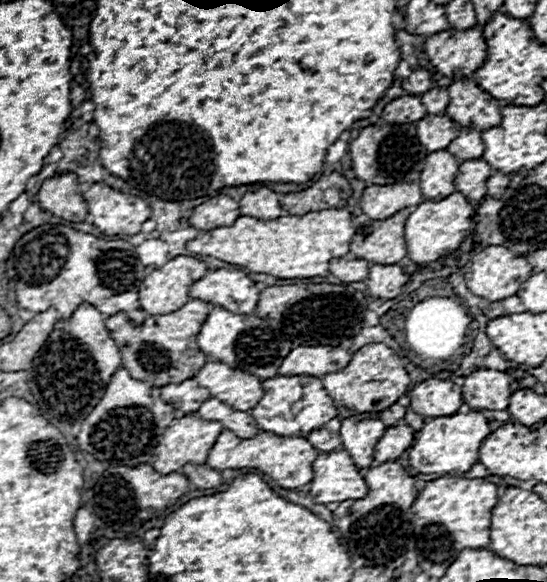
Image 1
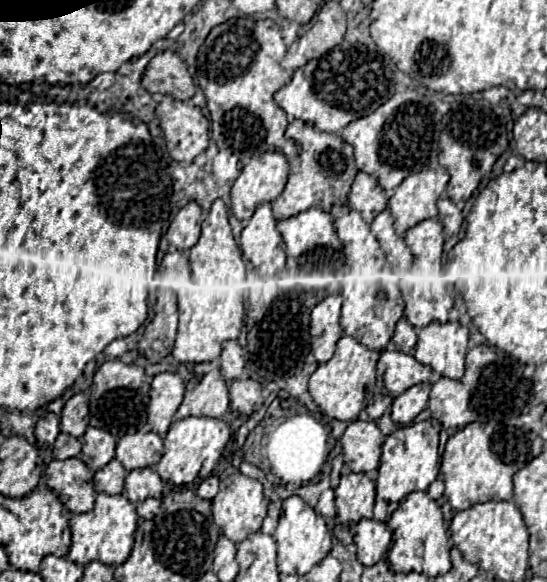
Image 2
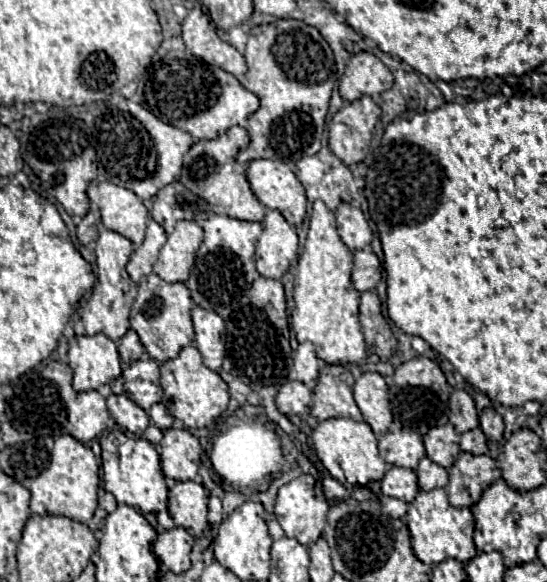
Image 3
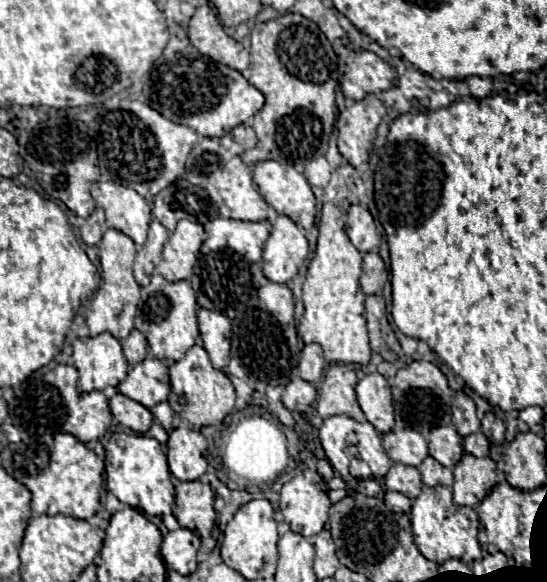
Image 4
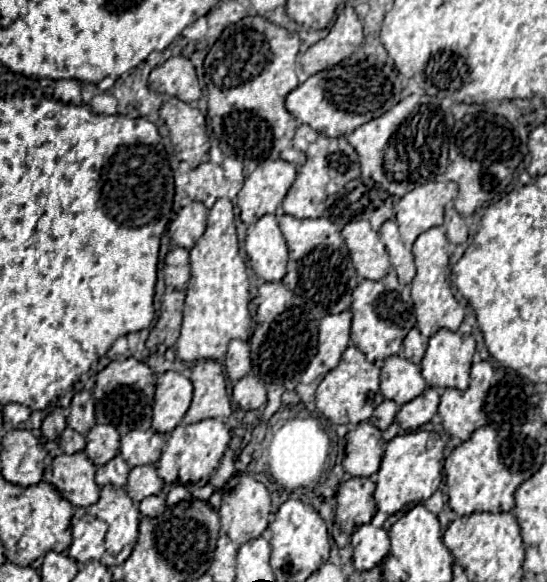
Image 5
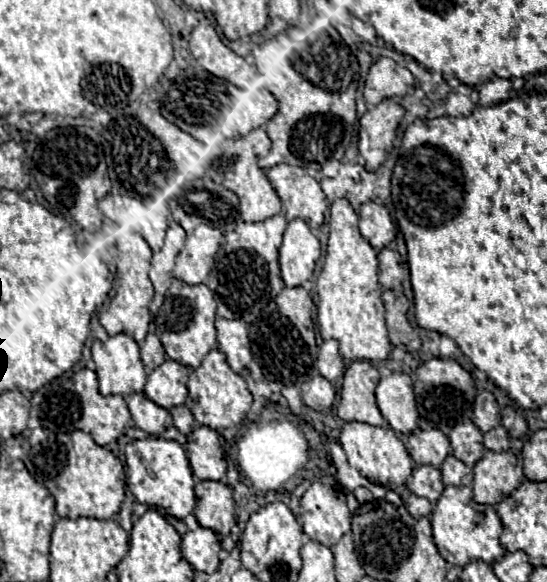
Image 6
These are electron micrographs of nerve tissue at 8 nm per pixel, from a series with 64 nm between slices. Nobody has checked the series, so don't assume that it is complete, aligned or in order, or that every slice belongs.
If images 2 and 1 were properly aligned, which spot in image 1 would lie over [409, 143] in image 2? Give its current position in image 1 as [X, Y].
[130, 435]

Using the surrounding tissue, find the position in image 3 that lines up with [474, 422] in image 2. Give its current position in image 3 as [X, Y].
[64, 437]

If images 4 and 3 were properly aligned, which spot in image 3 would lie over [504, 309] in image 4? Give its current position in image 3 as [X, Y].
[510, 307]

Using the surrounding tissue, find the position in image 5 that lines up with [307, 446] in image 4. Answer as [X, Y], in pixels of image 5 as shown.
[243, 449]

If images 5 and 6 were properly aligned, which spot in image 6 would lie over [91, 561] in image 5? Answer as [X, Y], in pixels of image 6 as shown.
[478, 560]

